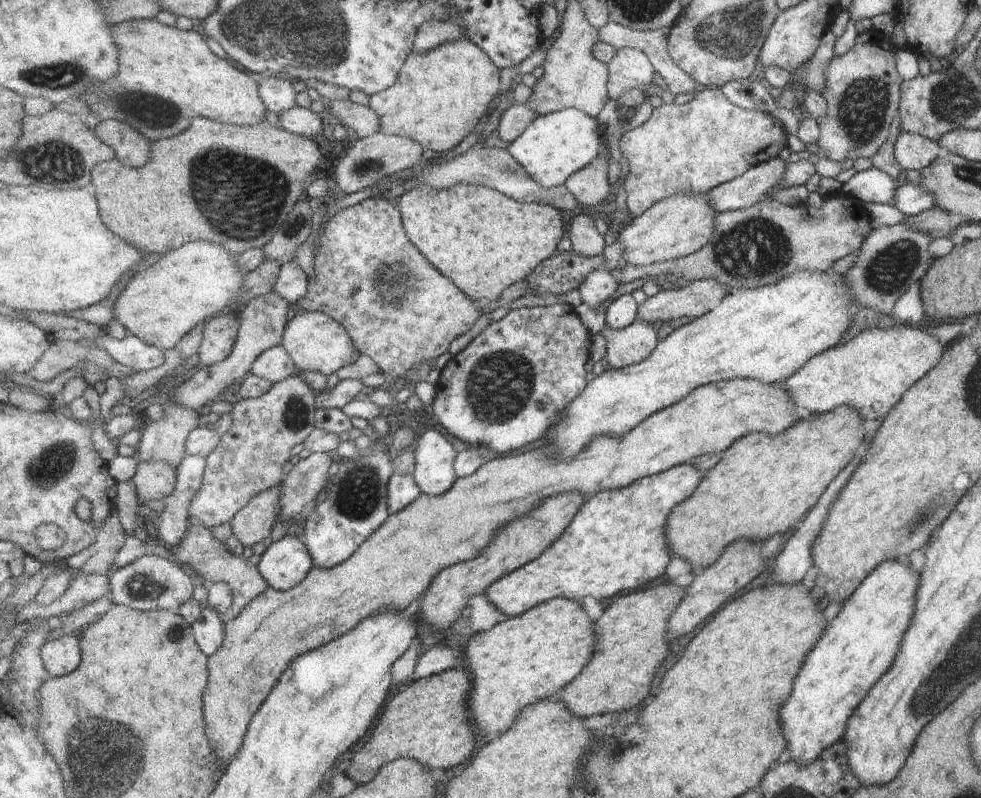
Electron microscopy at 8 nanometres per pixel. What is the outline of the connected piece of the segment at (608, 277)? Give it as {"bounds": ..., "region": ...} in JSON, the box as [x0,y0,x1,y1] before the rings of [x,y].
{"bounds":[579,269,619,306],"region":[[[600,269],[591,272],[579,290],[582,293],[584,303],[588,303],[590,306],[600,306],[609,302],[611,298],[614,299],[618,288],[619,282],[615,280],[615,276]]]}

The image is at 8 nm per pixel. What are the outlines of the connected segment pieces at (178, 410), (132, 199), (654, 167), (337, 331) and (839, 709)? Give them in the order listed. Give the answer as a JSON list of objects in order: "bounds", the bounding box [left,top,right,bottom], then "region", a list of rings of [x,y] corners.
[{"bounds":[136,403,199,467],"region":[[[167,403],[164,418],[150,422],[141,434],[136,456],[142,461],[162,459],[179,467],[188,456],[186,441],[189,434],[198,428],[199,414],[180,403]]]},{"bounds":[93,118,326,256],"region":[[[195,118],[195,124],[191,124],[187,132],[155,142],[151,164],[143,168],[129,168],[119,160],[99,164],[93,172],[93,186],[99,196],[99,208],[105,224],[145,252],[163,254],[191,240],[205,238],[239,256],[247,250],[265,247],[283,228],[287,216],[299,200],[306,197],[308,183],[319,174],[317,166],[323,155],[326,152],[319,140],[273,127],[267,120],[241,127]]]},{"bounds":[619,87,786,217],"region":[[[701,87],[688,103],[665,104],[654,108],[650,119],[622,133],[619,148],[628,162],[624,190],[626,206],[635,217],[658,202],[679,194],[708,193],[721,183],[737,179],[749,167],[774,159],[786,146],[785,131],[781,121],[773,118],[766,110],[750,111],[731,104],[720,87]]]},{"bounds":[281,311,359,377],"region":[[[298,311],[284,329],[281,344],[290,354],[297,366],[297,373],[319,372],[325,377],[333,374],[359,356],[357,345],[341,324],[327,314],[318,311]]]},{"bounds":[779,562,919,766],"region":[[[901,562],[879,564],[852,592],[839,614],[828,620],[825,632],[807,652],[791,692],[779,708],[779,728],[783,732],[786,754],[801,766],[811,764],[820,752],[840,741],[845,734],[847,718],[867,696],[871,686],[889,670],[903,632],[915,612],[915,590],[919,574]]]}]

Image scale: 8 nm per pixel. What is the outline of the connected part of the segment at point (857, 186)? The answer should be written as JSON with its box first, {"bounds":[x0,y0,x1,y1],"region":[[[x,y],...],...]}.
{"bounds":[839,167,895,205],"region":[[[871,167],[853,173],[853,176],[842,184],[839,194],[856,198],[861,202],[879,202],[879,204],[889,205],[895,188],[895,181],[892,178]]]}

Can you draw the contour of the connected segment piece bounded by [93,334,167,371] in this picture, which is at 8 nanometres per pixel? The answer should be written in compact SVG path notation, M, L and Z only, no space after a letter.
M109 334L94 339L96 344L107 350L107 353L121 365L126 365L135 371L148 371L165 364L165 351L149 345L134 335L124 340L117 340Z

